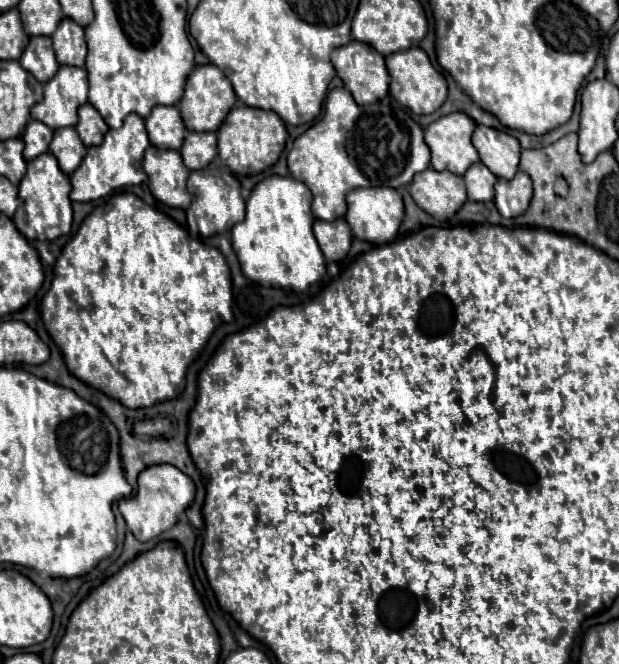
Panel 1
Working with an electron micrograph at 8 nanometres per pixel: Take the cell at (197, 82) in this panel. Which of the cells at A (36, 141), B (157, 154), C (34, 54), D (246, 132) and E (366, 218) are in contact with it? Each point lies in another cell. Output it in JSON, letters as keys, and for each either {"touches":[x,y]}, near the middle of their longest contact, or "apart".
{"A":"apart","B":"apart","C":"apart","D":{"touches":[226,116]},"E":"apart"}

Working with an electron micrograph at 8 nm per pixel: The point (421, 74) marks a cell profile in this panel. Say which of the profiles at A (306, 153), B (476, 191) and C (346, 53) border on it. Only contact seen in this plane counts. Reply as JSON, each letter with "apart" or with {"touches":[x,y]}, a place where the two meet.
{"A":{"touches":[401,104]},"B":"apart","C":{"touches":[388,75]}}

